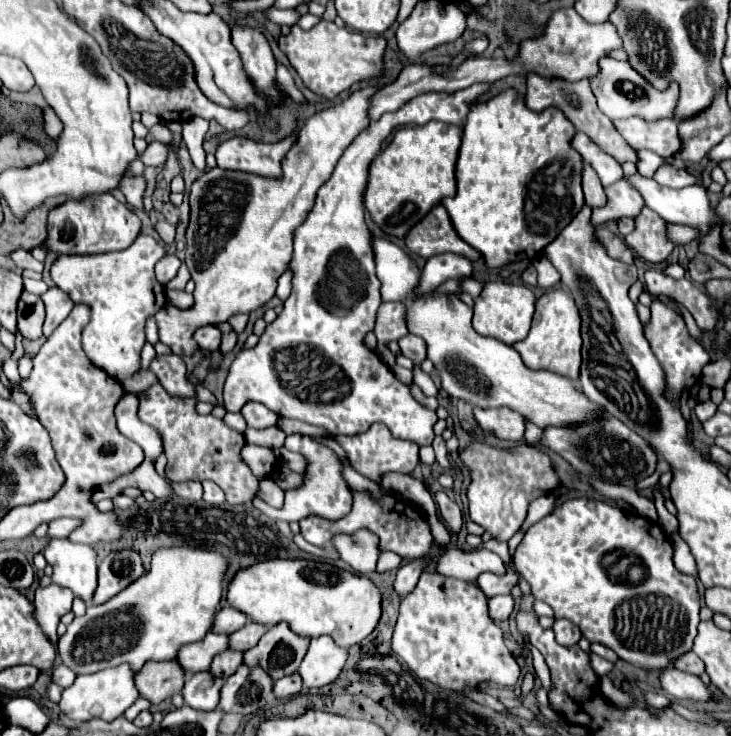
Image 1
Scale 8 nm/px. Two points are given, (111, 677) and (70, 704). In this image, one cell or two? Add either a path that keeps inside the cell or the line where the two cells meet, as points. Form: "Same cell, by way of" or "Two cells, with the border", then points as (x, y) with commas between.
Same cell, by way of (96, 695)

